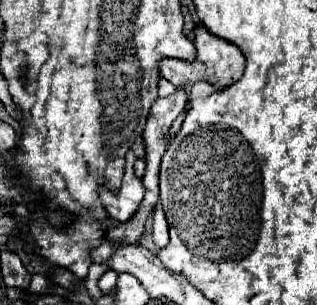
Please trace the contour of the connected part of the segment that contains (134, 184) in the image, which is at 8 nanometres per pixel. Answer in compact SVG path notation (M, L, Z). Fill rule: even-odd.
M127 152L125 176L123 176L123 184L117 192L111 192L107 186L99 188L99 198L101 198L103 206L107 208L107 214L119 222L123 222L123 220L131 218L131 214L135 214L135 210L139 208L139 202L143 200L143 194L145 194L141 180L133 172L133 162L135 162L135 154Z

